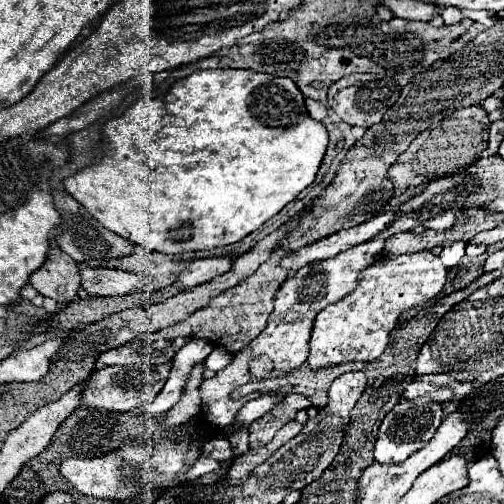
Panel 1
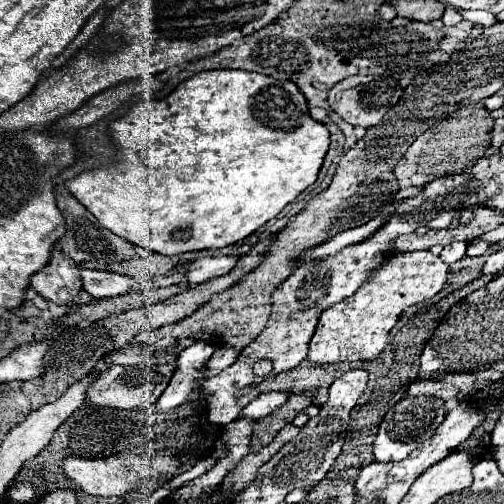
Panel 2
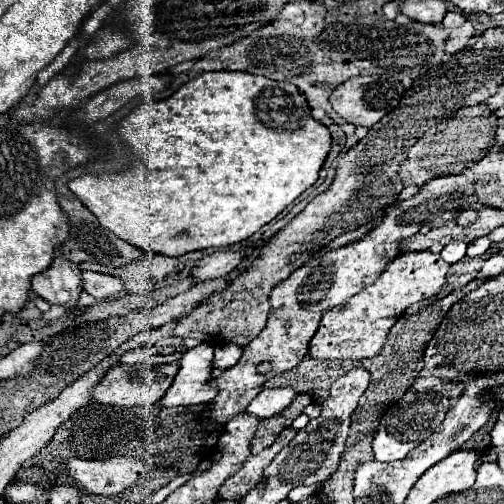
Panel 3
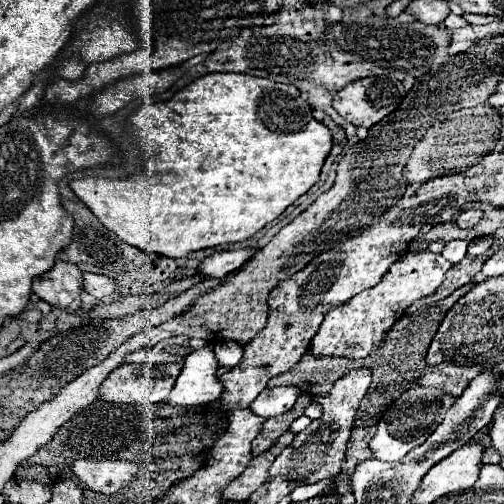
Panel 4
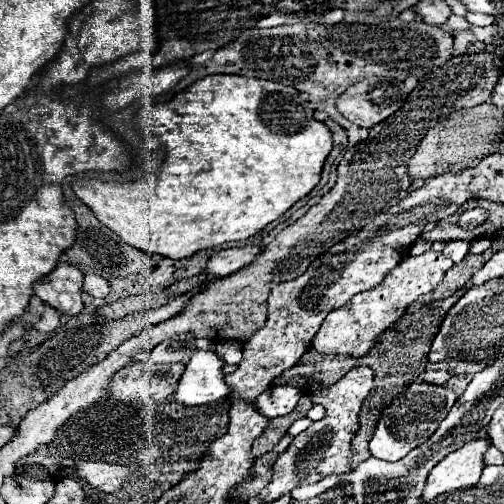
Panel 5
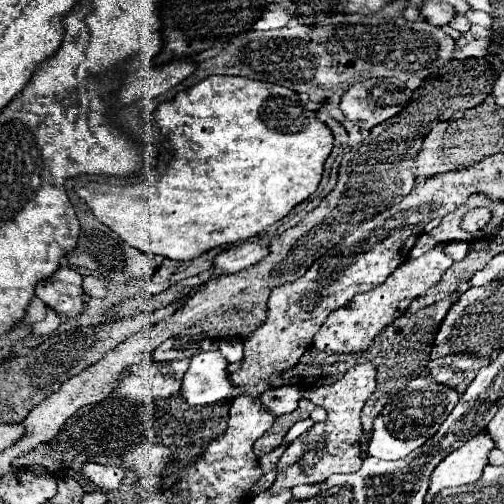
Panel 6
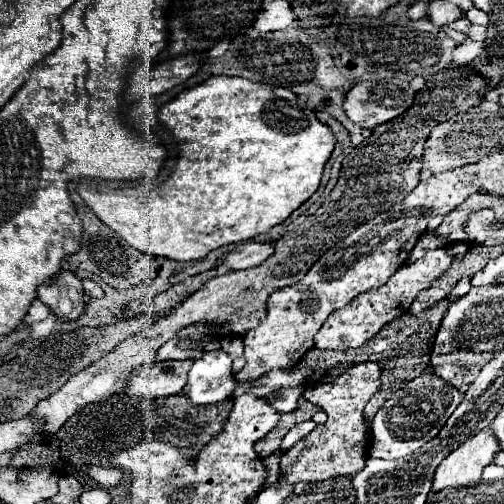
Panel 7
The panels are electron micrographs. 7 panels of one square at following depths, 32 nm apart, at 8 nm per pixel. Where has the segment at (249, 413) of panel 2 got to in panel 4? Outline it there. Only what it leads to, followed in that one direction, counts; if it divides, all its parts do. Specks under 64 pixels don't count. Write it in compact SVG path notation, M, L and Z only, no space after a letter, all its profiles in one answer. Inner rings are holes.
M280 386L280 388L266 388L262 390L256 400L250 404L250 410L262 418L280 416L290 410L298 398L300 390L294 386Z

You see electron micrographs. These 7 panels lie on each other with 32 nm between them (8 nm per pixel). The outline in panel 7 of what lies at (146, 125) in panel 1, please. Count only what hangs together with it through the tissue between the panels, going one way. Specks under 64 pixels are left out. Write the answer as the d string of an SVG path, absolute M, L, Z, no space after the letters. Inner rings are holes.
M210 76L206 82L180 92L160 108L158 120L168 128L178 146L178 158L168 178L132 188L78 184L76 192L132 248L148 256L164 256L178 262L198 260L220 246L246 242L286 220L318 190L324 164L336 144L332 130L288 88L232 76Z

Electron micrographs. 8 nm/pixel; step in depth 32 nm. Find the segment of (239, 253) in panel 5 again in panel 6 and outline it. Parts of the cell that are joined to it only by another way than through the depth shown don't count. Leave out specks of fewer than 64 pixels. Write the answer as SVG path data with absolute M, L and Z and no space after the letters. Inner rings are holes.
M246 242L242 246L234 246L234 248L220 252L220 256L216 256L212 262L212 270L216 276L234 274L234 272L240 272L240 270L256 264L266 254L268 254L268 246Z

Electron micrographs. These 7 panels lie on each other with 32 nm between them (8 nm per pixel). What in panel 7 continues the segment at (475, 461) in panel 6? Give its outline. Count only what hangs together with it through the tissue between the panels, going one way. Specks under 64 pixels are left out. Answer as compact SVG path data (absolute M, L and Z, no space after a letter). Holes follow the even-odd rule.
M490 428L468 438L462 446L452 450L436 468L432 480L432 494L450 486L466 486L480 480L484 466L488 466L498 452L498 444Z

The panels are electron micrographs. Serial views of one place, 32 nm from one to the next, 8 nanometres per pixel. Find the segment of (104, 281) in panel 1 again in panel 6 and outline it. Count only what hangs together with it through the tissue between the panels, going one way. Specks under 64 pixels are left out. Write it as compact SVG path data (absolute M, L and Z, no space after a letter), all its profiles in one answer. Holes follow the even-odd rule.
M84 276L84 294L88 296L94 296L94 298L106 298L106 286L104 286L104 280L96 278L96 276Z

